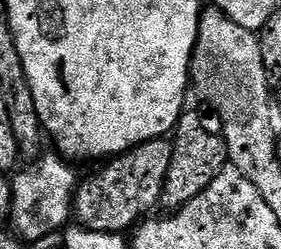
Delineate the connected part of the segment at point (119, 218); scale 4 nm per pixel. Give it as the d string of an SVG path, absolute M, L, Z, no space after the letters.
M167 138L151 139L141 147L134 147L125 155L113 158L93 179L79 184L72 200L74 219L86 230L98 233L128 233L141 221L153 214L155 207L161 206L160 198L166 185L166 175L170 173L172 145Z

